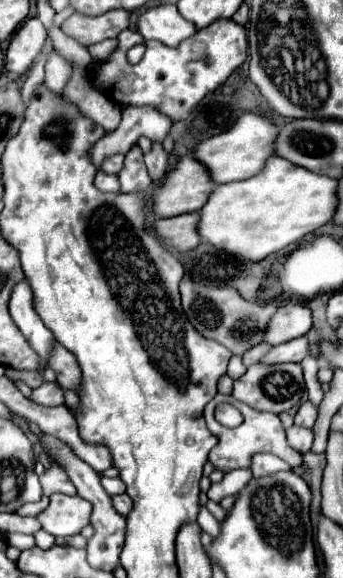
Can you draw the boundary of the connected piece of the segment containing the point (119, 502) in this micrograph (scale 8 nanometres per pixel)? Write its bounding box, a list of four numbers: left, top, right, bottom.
[112,493,132,515]

